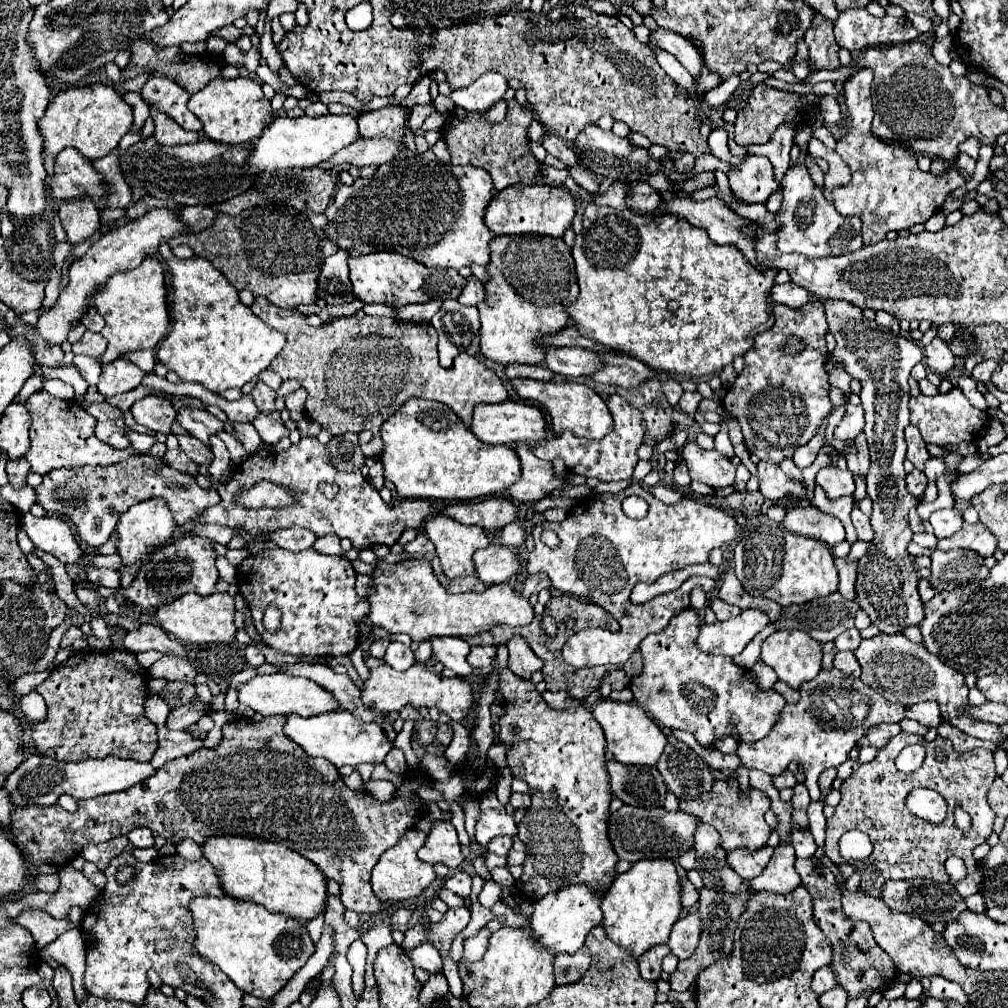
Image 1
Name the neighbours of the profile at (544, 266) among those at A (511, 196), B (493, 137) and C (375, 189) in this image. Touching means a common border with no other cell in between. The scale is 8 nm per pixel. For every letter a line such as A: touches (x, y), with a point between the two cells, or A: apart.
A: touches (529, 234)
B: apart
C: touches (490, 250)

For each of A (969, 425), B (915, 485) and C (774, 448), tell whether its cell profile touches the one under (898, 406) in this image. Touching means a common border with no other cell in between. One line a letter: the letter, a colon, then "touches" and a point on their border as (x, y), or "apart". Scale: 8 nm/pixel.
A: touches (909, 410)
B: touches (908, 490)
C: touches (825, 315)

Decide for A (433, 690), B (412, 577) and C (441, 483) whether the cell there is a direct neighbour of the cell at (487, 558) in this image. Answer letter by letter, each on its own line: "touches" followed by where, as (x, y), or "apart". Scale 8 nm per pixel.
A: apart
B: touches (497, 583)
C: apart

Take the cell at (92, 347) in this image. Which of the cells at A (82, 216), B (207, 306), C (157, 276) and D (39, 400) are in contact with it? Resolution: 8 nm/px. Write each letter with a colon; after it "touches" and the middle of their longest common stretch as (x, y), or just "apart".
A: apart
B: apart
C: touches (107, 343)
D: apart

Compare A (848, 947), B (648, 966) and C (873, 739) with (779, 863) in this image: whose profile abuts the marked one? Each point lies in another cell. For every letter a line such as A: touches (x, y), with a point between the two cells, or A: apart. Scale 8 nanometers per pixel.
A: touches (797, 872)
B: apart
C: apart

